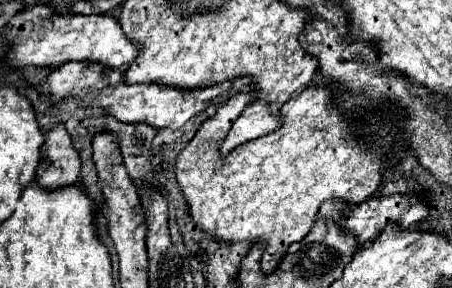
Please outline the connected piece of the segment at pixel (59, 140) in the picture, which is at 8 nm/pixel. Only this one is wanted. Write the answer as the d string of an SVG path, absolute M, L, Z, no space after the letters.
M59 123L47 133L47 141L43 145L43 159L51 161L51 165L63 171L61 185L75 185L79 181L81 159L67 129Z

